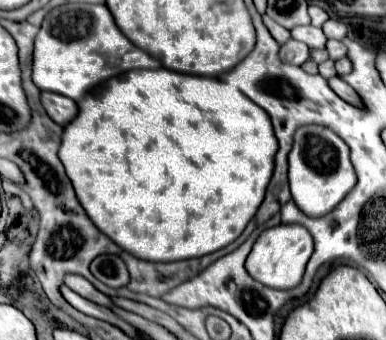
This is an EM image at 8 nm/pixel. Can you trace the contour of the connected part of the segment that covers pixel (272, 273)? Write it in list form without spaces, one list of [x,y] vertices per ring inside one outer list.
[[[279,224],[275,228],[267,228],[255,240],[251,254],[247,256],[245,268],[247,272],[261,284],[277,290],[291,290],[301,284],[305,266],[313,254],[313,238],[299,224]]]

